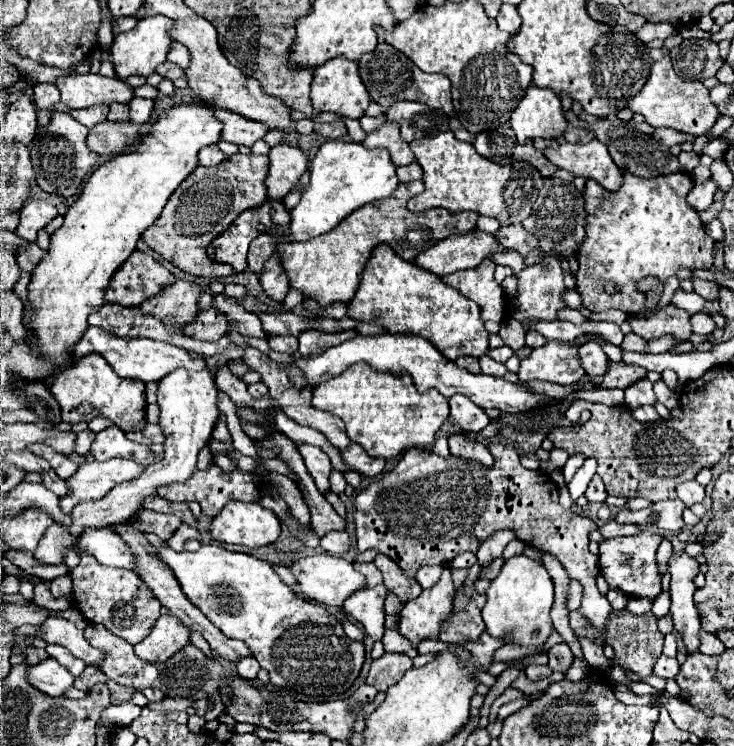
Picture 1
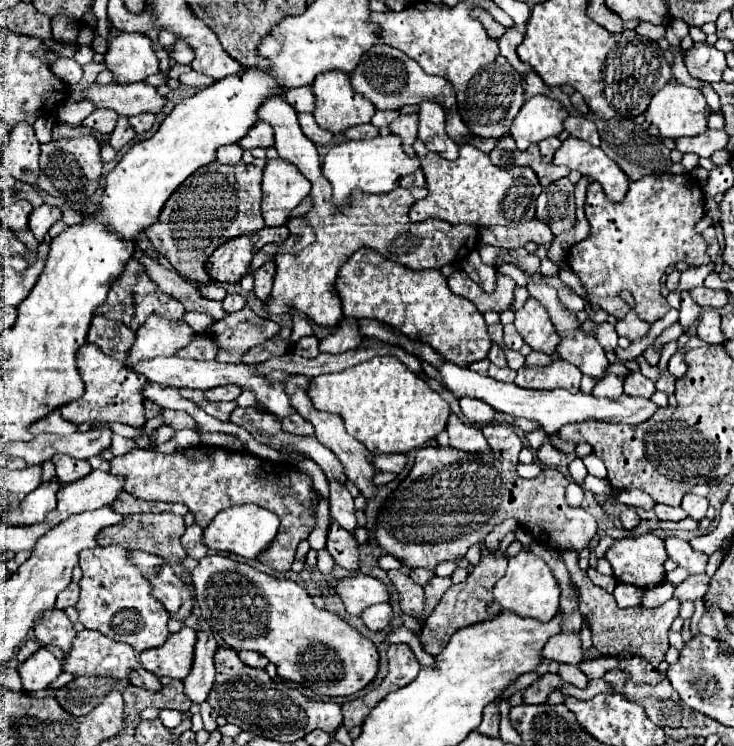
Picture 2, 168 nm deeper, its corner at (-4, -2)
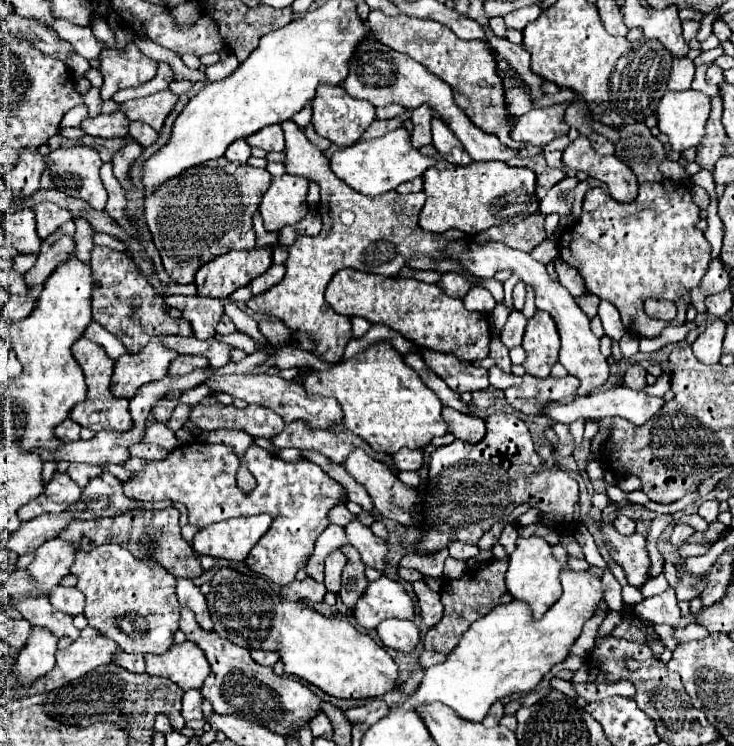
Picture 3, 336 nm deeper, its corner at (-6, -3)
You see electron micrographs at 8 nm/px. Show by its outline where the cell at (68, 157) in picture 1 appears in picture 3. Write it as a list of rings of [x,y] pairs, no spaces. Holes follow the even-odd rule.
[[[68,147],[50,153],[50,175],[56,175],[56,183],[62,193],[88,201],[92,209],[102,211],[106,207],[106,189],[100,179],[102,159],[90,147]]]

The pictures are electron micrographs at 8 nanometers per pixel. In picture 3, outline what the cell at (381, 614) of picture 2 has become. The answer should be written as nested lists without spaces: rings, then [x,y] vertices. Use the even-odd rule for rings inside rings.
[[[386,619],[378,625],[376,631],[386,647],[402,653],[410,653],[420,641],[420,629],[412,621]]]

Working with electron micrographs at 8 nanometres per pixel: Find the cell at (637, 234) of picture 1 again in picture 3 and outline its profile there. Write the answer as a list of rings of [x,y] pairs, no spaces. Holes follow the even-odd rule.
[[[642,183],[640,193],[632,203],[618,203],[606,195],[600,187],[588,189],[582,201],[582,215],[578,223],[560,235],[560,259],[576,267],[584,277],[586,291],[610,301],[622,317],[624,327],[638,337],[656,337],[668,325],[682,325],[686,309],[692,305],[690,289],[698,287],[708,263],[710,263],[710,243],[704,239],[702,231],[694,225],[700,219],[700,209],[692,201],[692,193],[686,185],[678,187],[674,193],[666,193],[660,183]],[[662,297],[678,305],[678,315],[672,321],[658,321],[644,313],[644,299]]]

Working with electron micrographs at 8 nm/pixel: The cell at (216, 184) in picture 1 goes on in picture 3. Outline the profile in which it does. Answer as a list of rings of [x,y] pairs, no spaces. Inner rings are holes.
[[[220,157],[206,161],[206,165],[194,165],[194,169],[186,169],[182,177],[158,185],[158,189],[144,199],[144,215],[166,273],[176,283],[186,285],[194,281],[194,273],[206,261],[228,253],[234,249],[232,245],[256,245],[252,215],[258,211],[262,195],[270,187],[270,179],[266,169]]]

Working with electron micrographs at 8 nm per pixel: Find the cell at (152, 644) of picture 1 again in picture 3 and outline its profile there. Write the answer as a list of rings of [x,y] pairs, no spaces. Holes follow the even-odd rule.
[[[190,641],[172,645],[162,655],[144,655],[144,657],[148,675],[166,677],[184,691],[200,689],[210,673],[210,665],[204,653]]]

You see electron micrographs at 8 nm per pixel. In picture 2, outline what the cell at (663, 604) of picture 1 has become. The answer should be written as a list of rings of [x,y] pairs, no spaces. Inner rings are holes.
[[[705,573],[690,575],[684,582],[682,582],[682,584],[676,586],[676,590],[674,590],[674,598],[678,598],[680,602],[696,600],[696,598],[704,598],[708,584],[710,584],[710,576]]]

